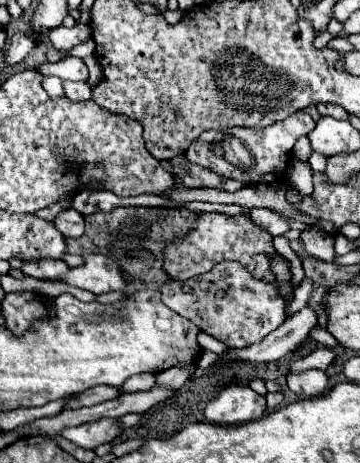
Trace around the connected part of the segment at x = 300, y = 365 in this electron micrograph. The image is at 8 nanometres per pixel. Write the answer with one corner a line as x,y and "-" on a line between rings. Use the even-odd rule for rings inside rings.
320,347
320,349
316,349
316,351
312,351
310,355
306,355
306,357
302,357
302,359
296,359
296,361
292,363
290,373
306,371
306,369
328,369
328,367
332,365
334,357
336,357
336,355
334,355
330,349

